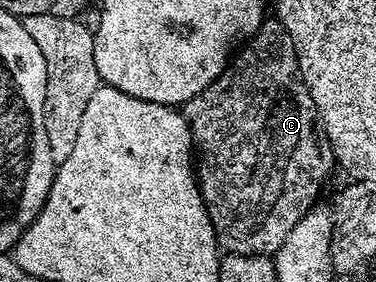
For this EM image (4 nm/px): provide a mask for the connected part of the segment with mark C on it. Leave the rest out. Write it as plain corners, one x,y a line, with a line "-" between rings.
264,21
257,34
246,40
242,50
231,57
226,69
201,93
197,93
195,97
185,103
181,110
190,126
192,144
197,158
196,182
199,185
199,192
202,193
203,204
209,205
209,211
213,217
212,223
215,223
213,227
215,239
220,248
224,252
234,255
266,255
268,257
274,255
279,251
285,237
289,237
289,233
293,233
293,227
297,225
297,221
301,221
301,217
305,217
308,209
316,206
318,199
315,198
322,193
323,186
326,185
327,178
331,175
331,170
336,170
337,167
335,154
331,151
331,142
327,140
327,136
321,130
319,115
315,112
311,94
307,92
307,86
303,83
300,63
297,61
297,53
291,35
283,28
282,23

